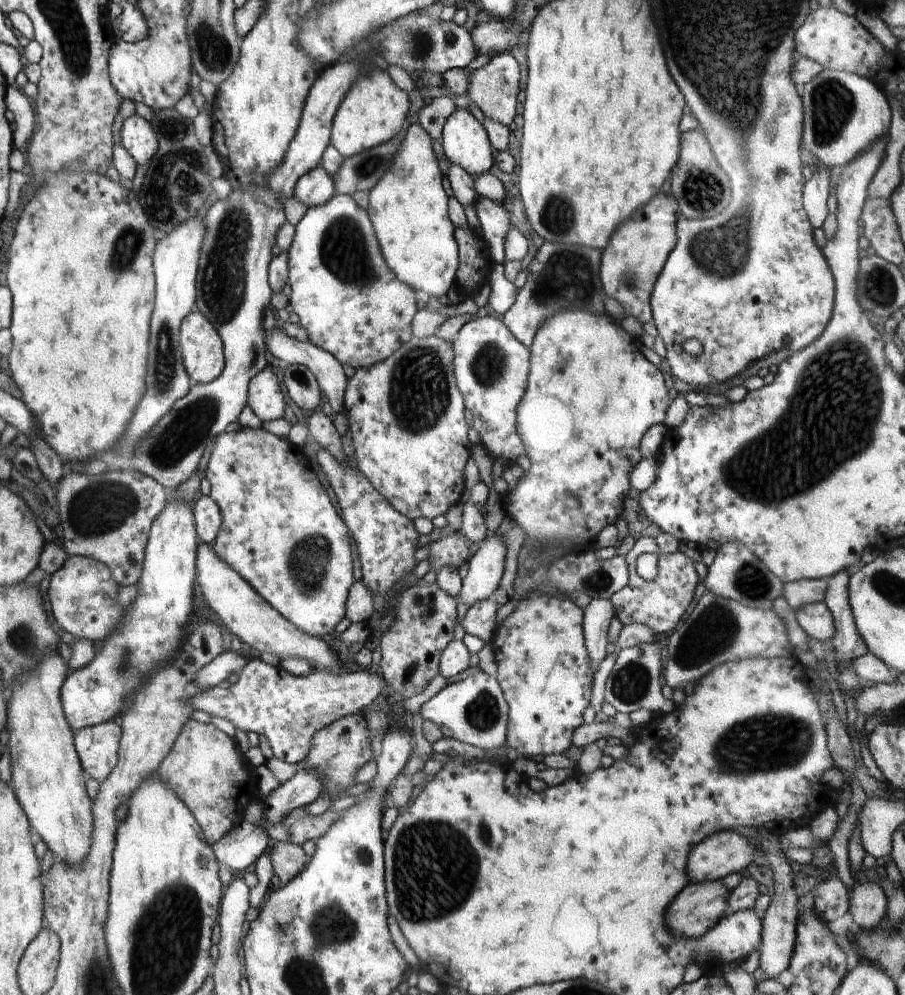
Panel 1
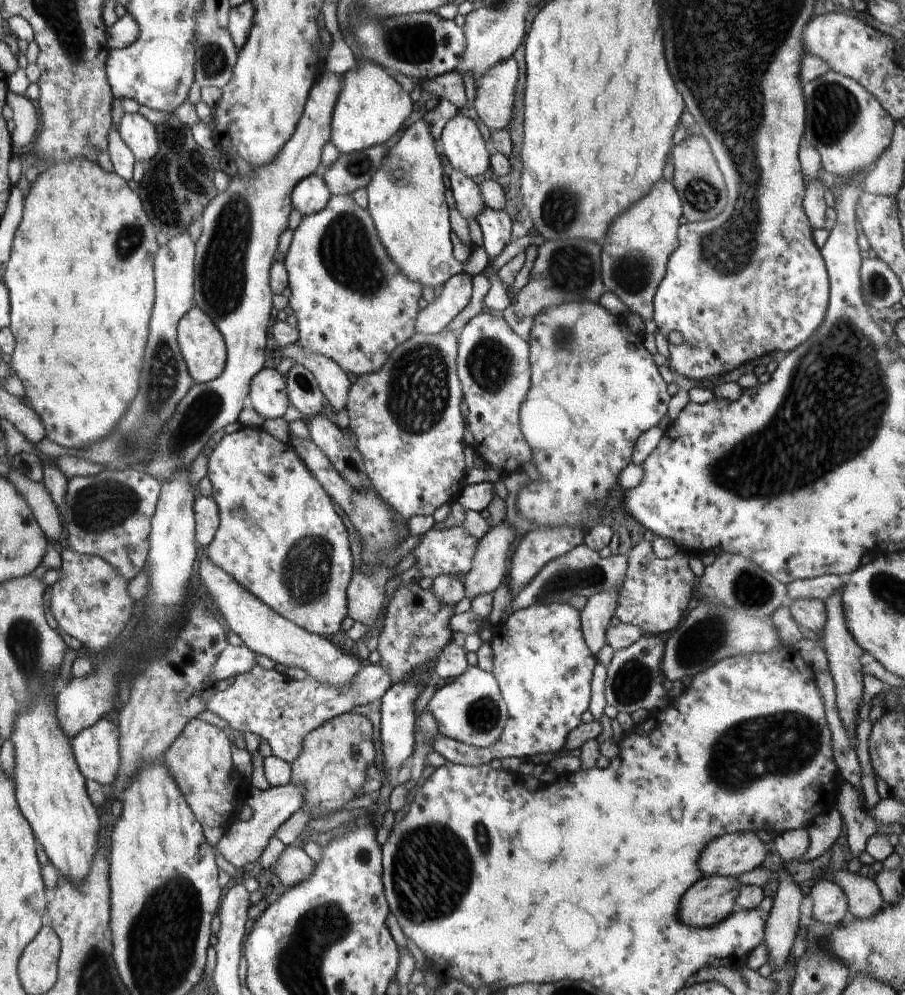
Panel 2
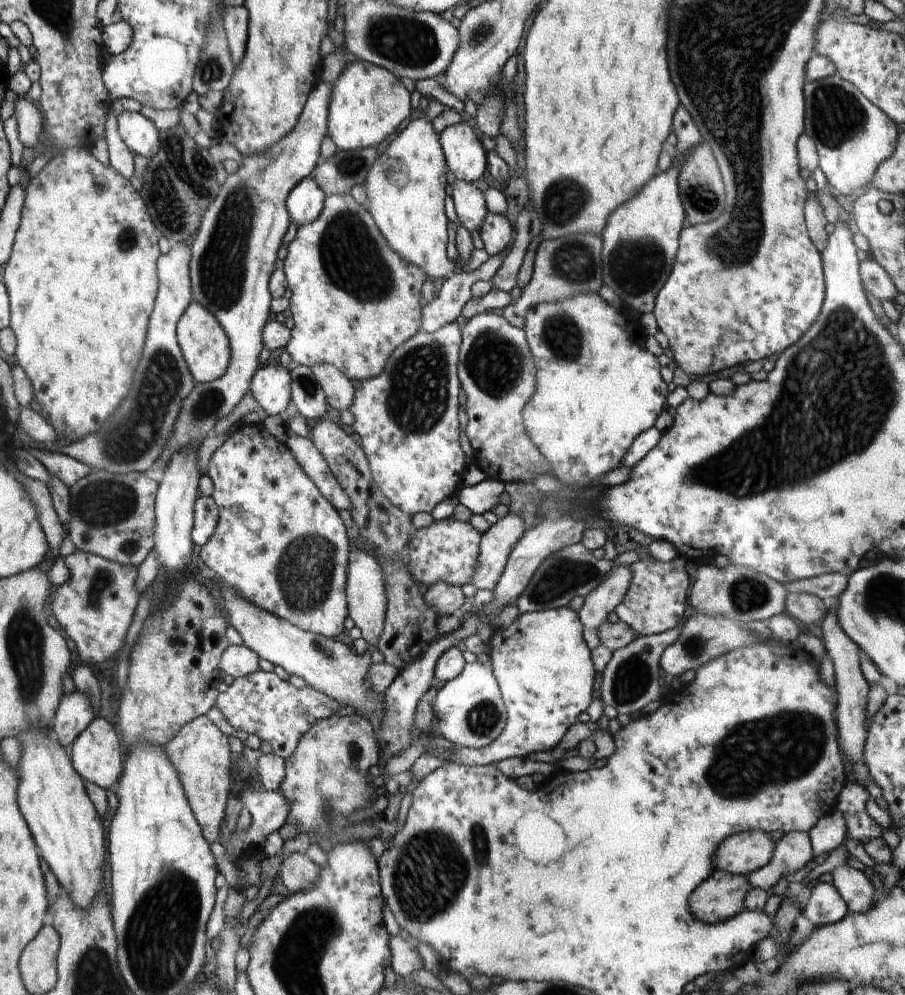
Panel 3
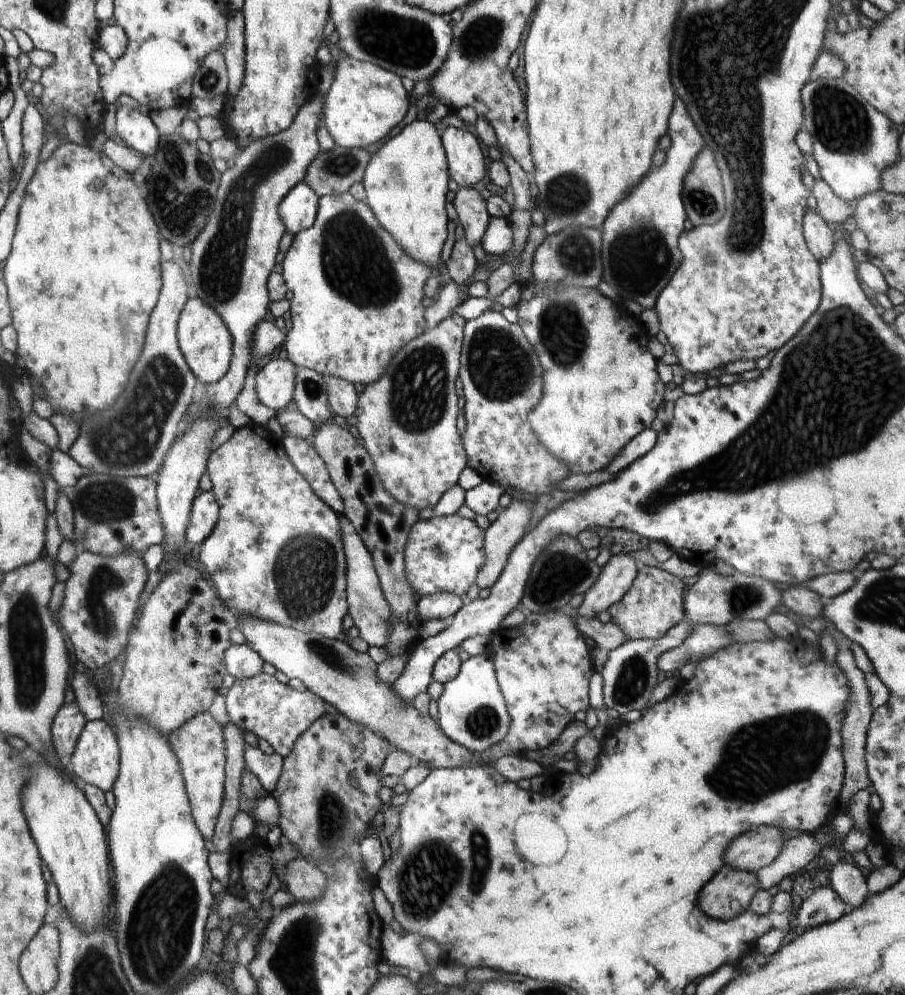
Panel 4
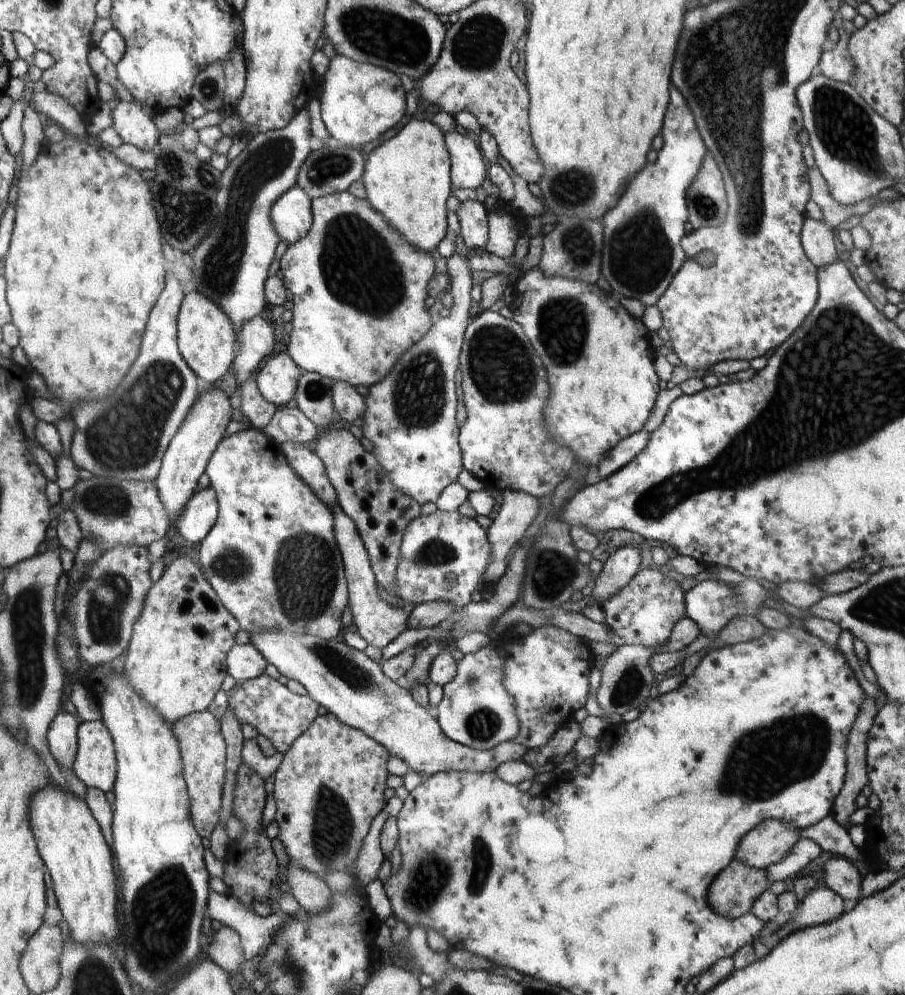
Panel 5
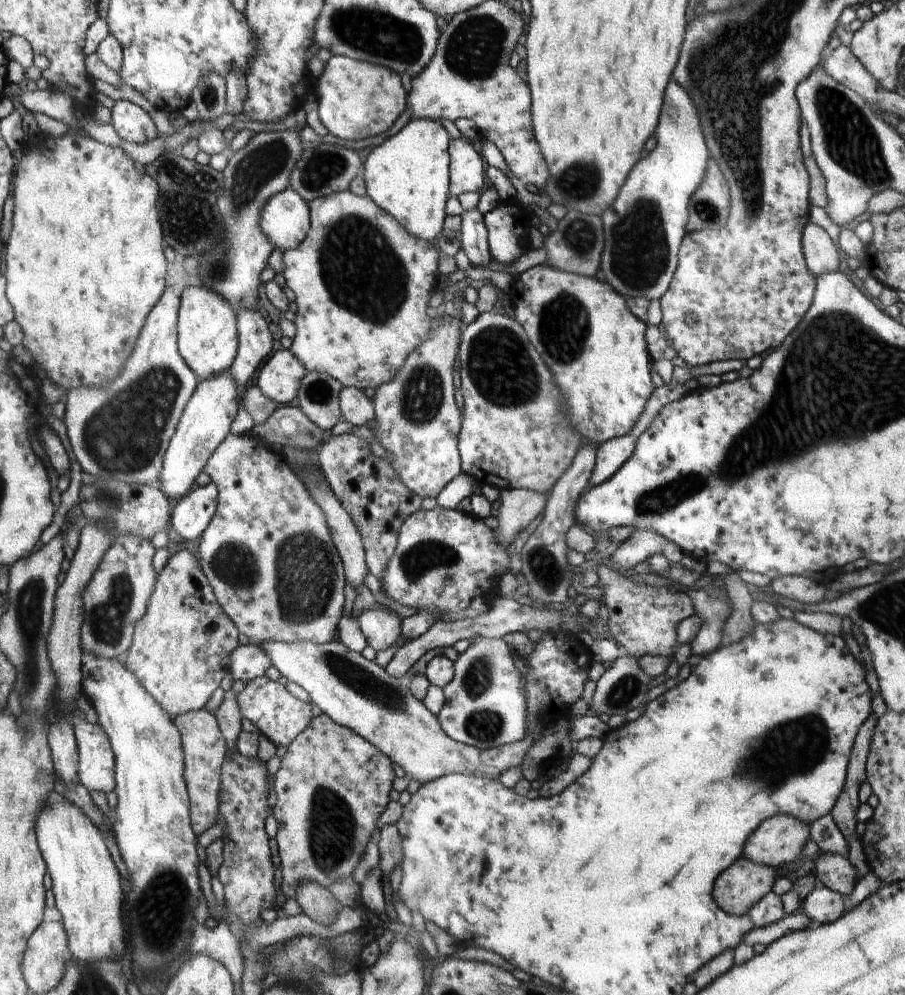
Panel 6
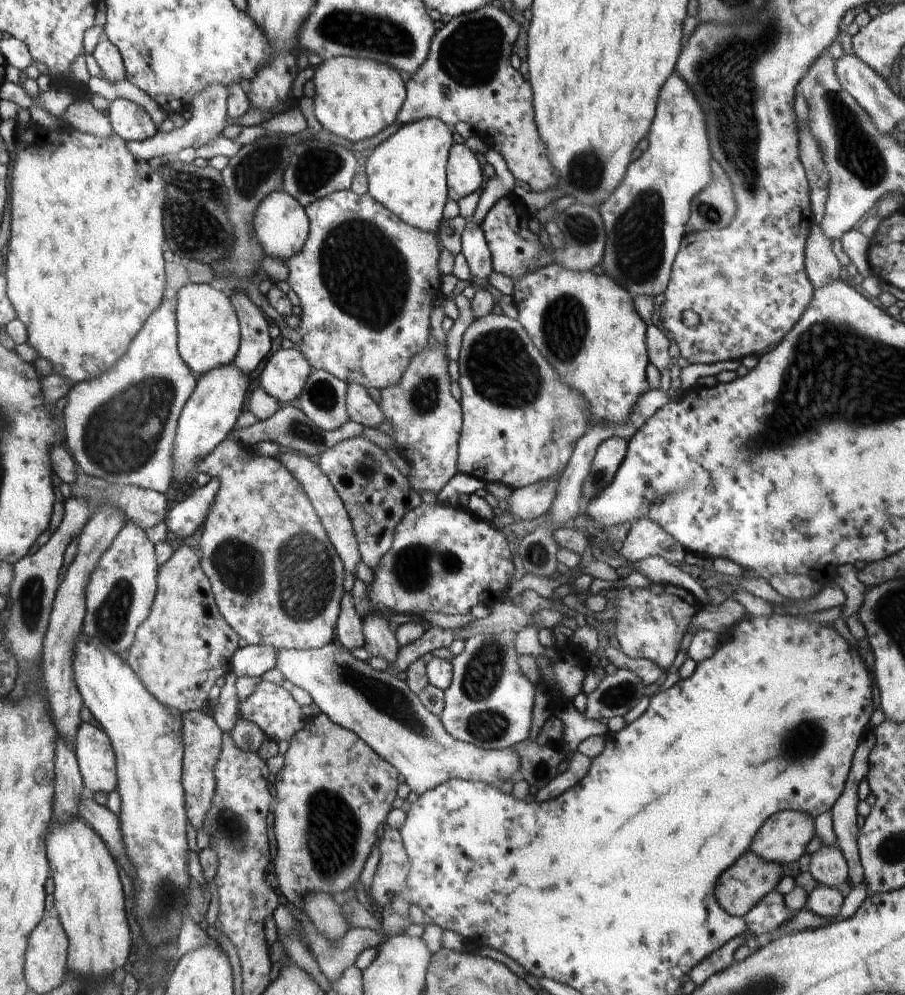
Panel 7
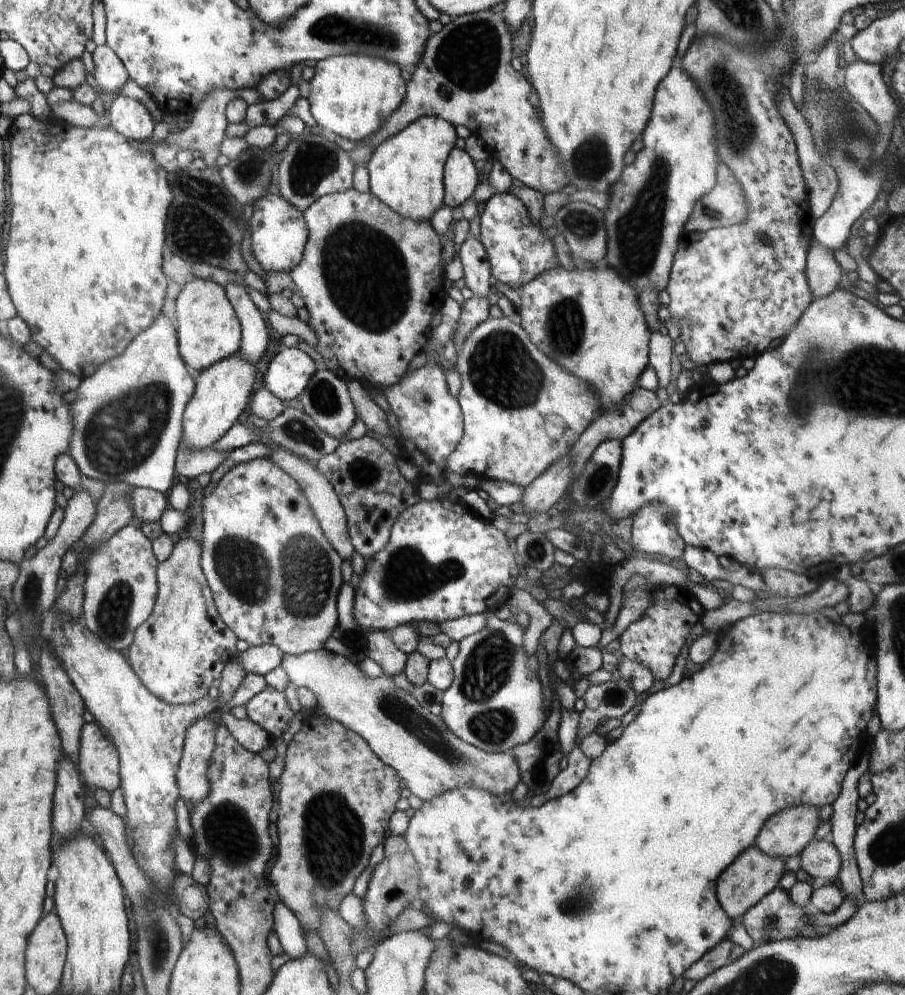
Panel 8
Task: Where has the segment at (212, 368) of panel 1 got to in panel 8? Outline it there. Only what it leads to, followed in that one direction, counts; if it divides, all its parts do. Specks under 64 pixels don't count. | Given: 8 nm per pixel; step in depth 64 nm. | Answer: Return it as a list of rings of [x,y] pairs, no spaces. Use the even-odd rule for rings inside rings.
[[[200,277],[193,278],[187,282],[175,300],[175,313],[177,320],[177,344],[178,350],[190,370],[202,372],[212,363],[221,361],[224,357],[234,354],[240,348],[241,324],[236,316],[234,307],[226,298],[224,287],[211,280],[204,280]]]

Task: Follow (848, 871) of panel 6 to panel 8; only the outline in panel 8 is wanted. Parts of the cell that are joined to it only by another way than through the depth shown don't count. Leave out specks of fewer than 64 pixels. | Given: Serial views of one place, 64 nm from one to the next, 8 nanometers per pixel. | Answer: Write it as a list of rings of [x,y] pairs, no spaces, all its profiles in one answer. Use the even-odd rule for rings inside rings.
[[[812,839],[800,851],[801,867],[818,883],[836,883],[840,872],[840,855],[830,839]]]

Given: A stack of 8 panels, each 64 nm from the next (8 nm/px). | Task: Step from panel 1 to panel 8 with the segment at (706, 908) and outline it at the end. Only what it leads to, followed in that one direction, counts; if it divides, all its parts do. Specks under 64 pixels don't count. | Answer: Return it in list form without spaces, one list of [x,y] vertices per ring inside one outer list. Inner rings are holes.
[[[752,845],[743,850],[728,868],[725,868],[716,881],[717,899],[724,912],[734,921],[749,908],[760,902],[773,888],[778,887],[784,876],[784,859],[762,852]]]

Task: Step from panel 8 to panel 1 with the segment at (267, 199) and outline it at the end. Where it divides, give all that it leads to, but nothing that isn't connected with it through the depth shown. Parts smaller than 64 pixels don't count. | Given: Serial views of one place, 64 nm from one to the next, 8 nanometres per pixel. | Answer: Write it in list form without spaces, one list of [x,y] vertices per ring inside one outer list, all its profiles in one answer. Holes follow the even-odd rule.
[[[321,164],[300,177],[294,187],[294,196],[307,207],[322,206],[335,194],[333,180]]]

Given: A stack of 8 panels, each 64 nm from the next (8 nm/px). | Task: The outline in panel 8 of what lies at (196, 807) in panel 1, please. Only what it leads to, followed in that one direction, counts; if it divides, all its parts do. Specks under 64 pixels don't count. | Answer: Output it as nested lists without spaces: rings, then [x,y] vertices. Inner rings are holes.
[[[208,717],[188,727],[176,773],[179,796],[188,809],[204,800],[208,794],[207,768],[214,748],[216,727],[217,723],[210,722]]]

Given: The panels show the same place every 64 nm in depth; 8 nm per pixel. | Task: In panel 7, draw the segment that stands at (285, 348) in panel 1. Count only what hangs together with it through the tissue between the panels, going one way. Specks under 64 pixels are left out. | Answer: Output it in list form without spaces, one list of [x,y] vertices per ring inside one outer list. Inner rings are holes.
[[[347,385],[346,398],[347,411],[352,421],[359,422],[364,427],[378,429],[386,419],[379,404],[368,395],[367,389],[363,386]]]

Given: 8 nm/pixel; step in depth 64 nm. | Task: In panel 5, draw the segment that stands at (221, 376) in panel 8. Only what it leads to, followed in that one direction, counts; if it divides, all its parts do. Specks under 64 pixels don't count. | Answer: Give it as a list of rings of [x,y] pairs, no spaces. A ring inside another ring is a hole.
[[[213,385],[193,402],[178,432],[171,438],[163,454],[161,467],[154,483],[162,504],[169,512],[172,524],[171,532],[176,540],[179,539],[174,535],[175,520],[178,515],[181,516],[183,506],[195,493],[194,489],[198,485],[198,478],[204,474],[212,453],[223,440],[226,426],[232,420],[232,410],[229,394],[225,393],[225,390],[218,385]]]

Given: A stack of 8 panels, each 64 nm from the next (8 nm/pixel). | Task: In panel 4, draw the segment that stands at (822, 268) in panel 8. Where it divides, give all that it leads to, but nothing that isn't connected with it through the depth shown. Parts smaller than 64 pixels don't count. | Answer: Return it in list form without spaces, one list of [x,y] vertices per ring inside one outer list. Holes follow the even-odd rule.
[[[808,210],[803,218],[803,235],[808,250],[818,262],[827,259],[834,250],[837,233],[834,233],[828,223],[815,211]]]

